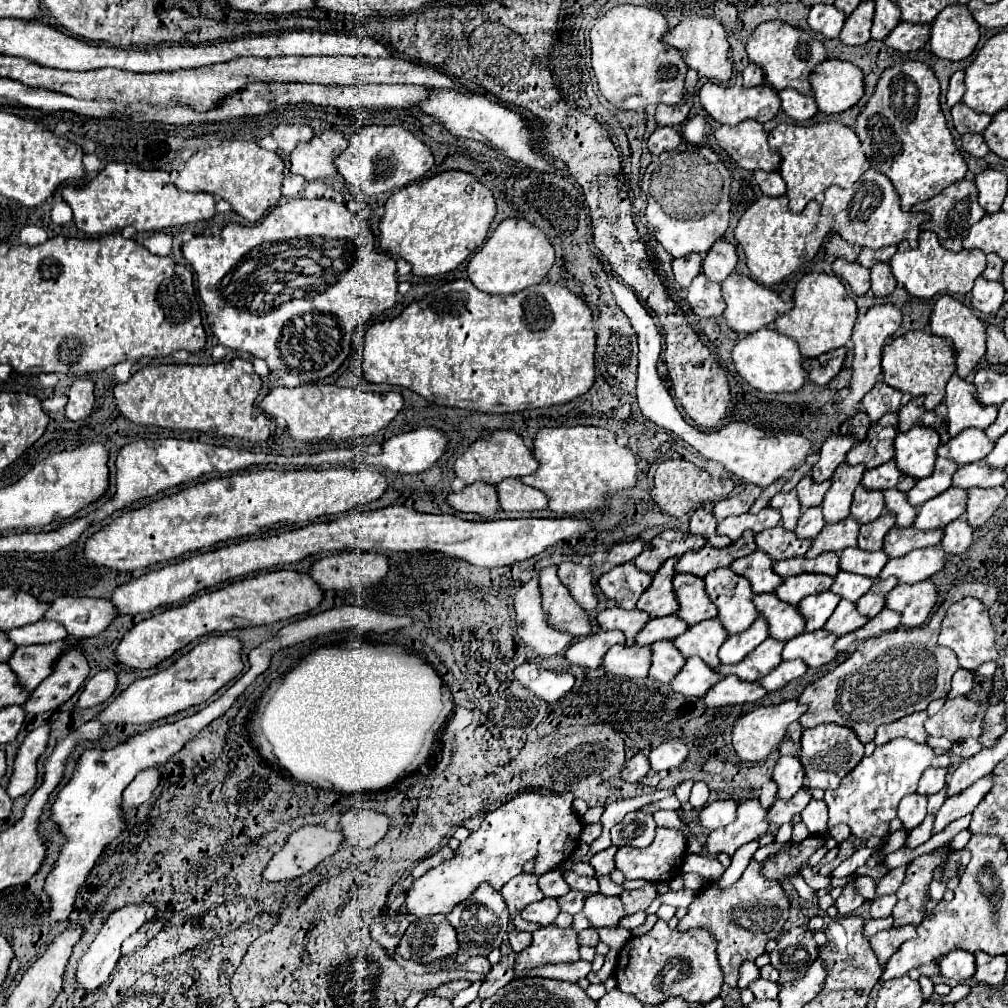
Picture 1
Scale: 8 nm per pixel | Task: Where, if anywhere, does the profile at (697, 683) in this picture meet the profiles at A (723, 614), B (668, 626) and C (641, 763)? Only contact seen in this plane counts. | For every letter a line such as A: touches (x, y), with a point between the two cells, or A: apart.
A: apart
B: apart
C: apart

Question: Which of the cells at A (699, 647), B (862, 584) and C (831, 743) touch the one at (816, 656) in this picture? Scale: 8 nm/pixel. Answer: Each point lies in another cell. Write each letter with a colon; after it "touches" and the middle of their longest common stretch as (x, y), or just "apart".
A: apart
B: apart
C: apart

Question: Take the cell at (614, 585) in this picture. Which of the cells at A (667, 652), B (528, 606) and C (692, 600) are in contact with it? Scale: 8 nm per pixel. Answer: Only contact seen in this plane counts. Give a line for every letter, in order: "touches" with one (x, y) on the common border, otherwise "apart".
A: apart
B: apart
C: apart

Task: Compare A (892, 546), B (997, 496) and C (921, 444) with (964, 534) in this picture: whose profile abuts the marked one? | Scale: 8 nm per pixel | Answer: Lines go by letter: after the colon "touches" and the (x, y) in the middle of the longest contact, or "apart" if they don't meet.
A: touches (942, 536)
B: touches (968, 522)
C: apart

